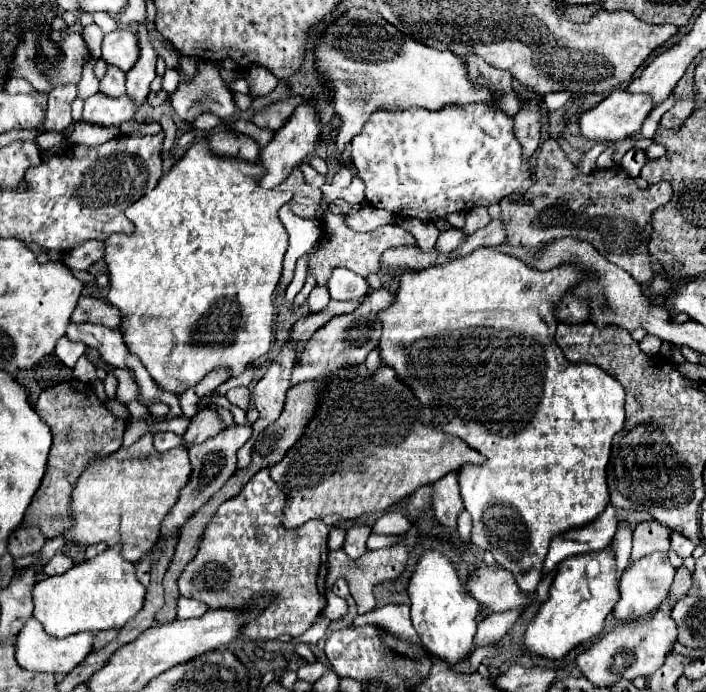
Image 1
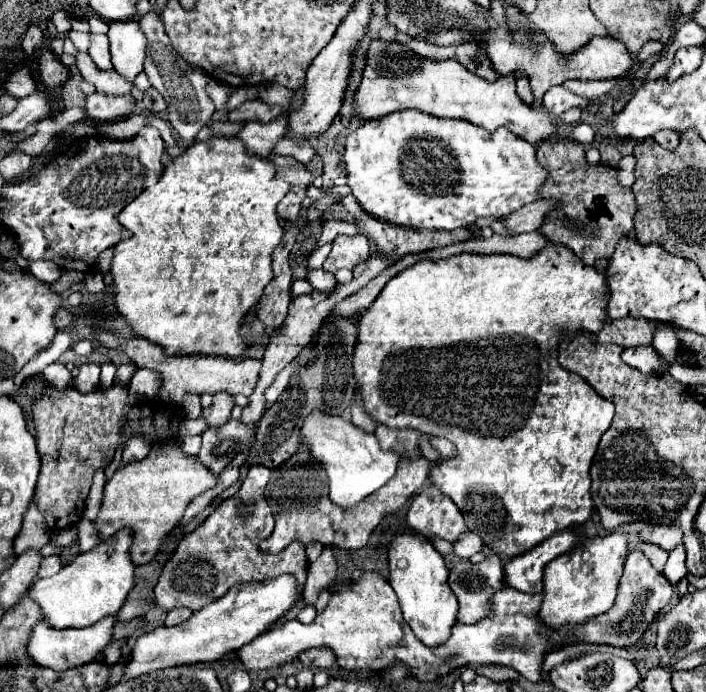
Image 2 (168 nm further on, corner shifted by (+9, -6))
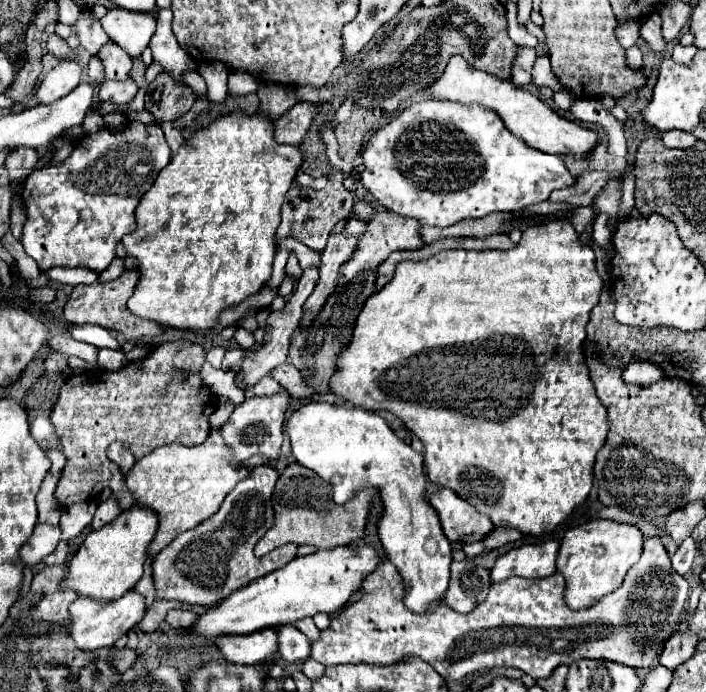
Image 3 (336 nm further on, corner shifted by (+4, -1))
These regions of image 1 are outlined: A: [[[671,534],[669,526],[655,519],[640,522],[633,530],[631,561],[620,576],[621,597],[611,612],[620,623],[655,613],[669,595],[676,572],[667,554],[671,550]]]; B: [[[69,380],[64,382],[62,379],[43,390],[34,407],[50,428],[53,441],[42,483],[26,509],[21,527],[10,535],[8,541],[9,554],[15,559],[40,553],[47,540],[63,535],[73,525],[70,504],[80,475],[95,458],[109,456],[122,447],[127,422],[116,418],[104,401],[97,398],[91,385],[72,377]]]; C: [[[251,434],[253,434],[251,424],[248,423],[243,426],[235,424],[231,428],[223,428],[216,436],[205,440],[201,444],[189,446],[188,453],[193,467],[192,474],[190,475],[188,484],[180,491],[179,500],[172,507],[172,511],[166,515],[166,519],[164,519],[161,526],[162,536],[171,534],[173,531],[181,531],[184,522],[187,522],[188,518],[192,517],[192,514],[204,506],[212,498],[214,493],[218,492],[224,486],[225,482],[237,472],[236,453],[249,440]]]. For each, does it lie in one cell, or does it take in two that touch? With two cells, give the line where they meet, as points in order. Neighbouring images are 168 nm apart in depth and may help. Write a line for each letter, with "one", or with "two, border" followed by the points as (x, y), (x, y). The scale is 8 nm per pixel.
A: two, border (666, 553), (663, 550), (657, 550), (631, 561)
B: two, border (21, 527), (36, 525), (49, 538)
C: one

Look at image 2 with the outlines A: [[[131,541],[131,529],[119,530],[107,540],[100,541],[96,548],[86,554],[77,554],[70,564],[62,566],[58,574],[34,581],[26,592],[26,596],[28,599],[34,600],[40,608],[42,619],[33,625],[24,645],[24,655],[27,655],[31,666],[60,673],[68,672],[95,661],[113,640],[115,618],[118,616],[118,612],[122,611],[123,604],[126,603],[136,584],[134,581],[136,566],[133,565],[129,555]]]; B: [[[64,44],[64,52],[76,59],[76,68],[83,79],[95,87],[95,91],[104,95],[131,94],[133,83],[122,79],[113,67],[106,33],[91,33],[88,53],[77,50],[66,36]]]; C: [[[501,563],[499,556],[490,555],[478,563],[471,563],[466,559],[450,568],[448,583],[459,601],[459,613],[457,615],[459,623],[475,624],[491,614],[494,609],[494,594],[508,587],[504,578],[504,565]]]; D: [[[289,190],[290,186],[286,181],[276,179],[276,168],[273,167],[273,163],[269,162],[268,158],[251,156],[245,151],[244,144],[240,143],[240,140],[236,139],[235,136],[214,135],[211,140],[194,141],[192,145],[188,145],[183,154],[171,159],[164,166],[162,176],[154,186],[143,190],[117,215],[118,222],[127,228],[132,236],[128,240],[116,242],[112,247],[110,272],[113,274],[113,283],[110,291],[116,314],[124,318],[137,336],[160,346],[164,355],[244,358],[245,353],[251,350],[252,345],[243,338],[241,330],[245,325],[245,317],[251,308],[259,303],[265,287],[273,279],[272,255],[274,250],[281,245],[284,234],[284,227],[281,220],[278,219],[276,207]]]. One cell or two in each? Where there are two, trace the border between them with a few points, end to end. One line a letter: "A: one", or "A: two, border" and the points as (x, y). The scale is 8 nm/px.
A: two, border (114, 618), (100, 619), (92, 626), (64, 630), (54, 630), (41, 619)
B: two, border (88, 52), (92, 61), (101, 69), (114, 69)
C: one
D: one

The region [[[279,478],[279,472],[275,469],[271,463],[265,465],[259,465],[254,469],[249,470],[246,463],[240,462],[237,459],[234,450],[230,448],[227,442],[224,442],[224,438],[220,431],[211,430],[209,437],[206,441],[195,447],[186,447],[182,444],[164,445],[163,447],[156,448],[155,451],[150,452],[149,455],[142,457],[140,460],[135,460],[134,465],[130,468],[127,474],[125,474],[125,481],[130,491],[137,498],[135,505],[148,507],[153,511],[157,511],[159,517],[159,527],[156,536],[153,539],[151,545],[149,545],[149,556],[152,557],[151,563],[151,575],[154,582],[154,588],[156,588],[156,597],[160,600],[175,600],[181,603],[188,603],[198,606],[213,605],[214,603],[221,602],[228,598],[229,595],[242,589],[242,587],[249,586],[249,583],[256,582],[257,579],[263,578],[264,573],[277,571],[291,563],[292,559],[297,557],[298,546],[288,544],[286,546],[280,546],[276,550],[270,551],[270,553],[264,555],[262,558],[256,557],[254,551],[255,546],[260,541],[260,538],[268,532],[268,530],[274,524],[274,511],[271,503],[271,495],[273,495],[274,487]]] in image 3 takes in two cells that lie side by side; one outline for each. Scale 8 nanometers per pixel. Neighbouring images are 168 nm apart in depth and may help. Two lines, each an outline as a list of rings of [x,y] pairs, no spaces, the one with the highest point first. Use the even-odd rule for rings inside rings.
[[[211,430],[204,443],[195,447],[164,445],[142,459],[135,460],[125,474],[126,484],[137,498],[135,505],[157,511],[159,517],[158,532],[149,545],[149,556],[160,553],[178,535],[194,529],[216,514],[236,484],[250,476],[250,472],[247,464],[240,462],[234,450],[224,442],[221,432],[214,430]]]
[[[271,463],[254,467],[254,469],[251,469],[250,476],[236,484],[236,487],[224,499],[216,514],[202,521],[194,529],[181,533],[163,551],[153,555],[151,575],[154,588],[156,588],[157,599],[175,600],[198,606],[213,605],[228,598],[229,595],[242,589],[242,587],[249,586],[249,583],[263,578],[264,573],[277,571],[284,565],[291,563],[292,559],[297,557],[297,545],[280,546],[262,558],[256,557],[254,553],[255,546],[260,541],[260,538],[274,524],[271,495],[273,495],[278,478],[279,472]]]

